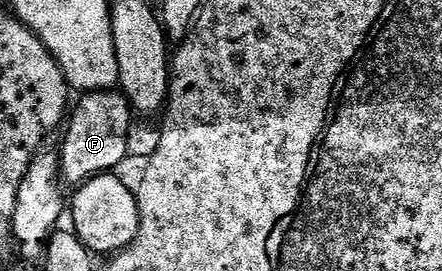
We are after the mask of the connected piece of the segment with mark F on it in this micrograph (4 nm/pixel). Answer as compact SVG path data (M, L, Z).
M97 91L95 94L83 95L81 99L69 117L59 155L61 181L65 185L72 185L72 188L79 187L100 174L111 173L117 169L116 166L125 162L128 158L127 140L133 121L131 118L134 118L128 99L118 92Z

